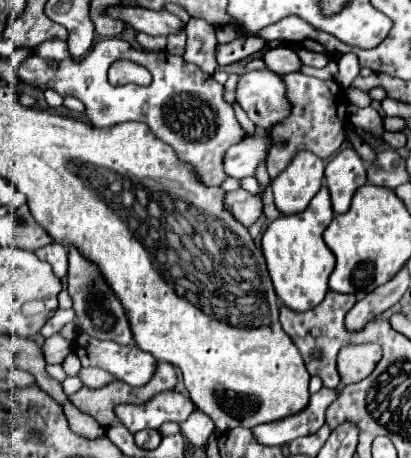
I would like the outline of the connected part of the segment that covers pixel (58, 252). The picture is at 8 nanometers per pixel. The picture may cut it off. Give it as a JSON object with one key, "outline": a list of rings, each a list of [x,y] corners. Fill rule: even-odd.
{"outline":[[[50,243],[42,249],[38,249],[36,255],[38,255],[38,259],[44,259],[52,265],[56,277],[62,279],[66,275],[66,271],[68,271],[68,249],[62,243]]]}

